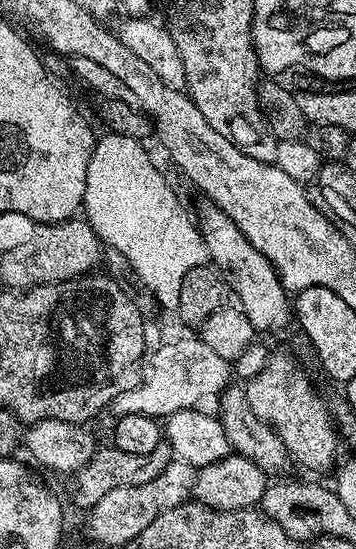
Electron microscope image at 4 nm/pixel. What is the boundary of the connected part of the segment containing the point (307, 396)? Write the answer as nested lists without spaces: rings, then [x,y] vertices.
[[[271,355],[270,361],[256,374],[256,378],[245,381],[248,394],[248,406],[255,414],[271,425],[278,437],[284,442],[286,451],[295,461],[310,468],[314,464],[314,455],[322,452],[326,464],[335,463],[334,455],[338,452],[338,436],[334,433],[334,424],[330,421],[330,412],[326,404],[314,393],[306,372],[290,356]]]

